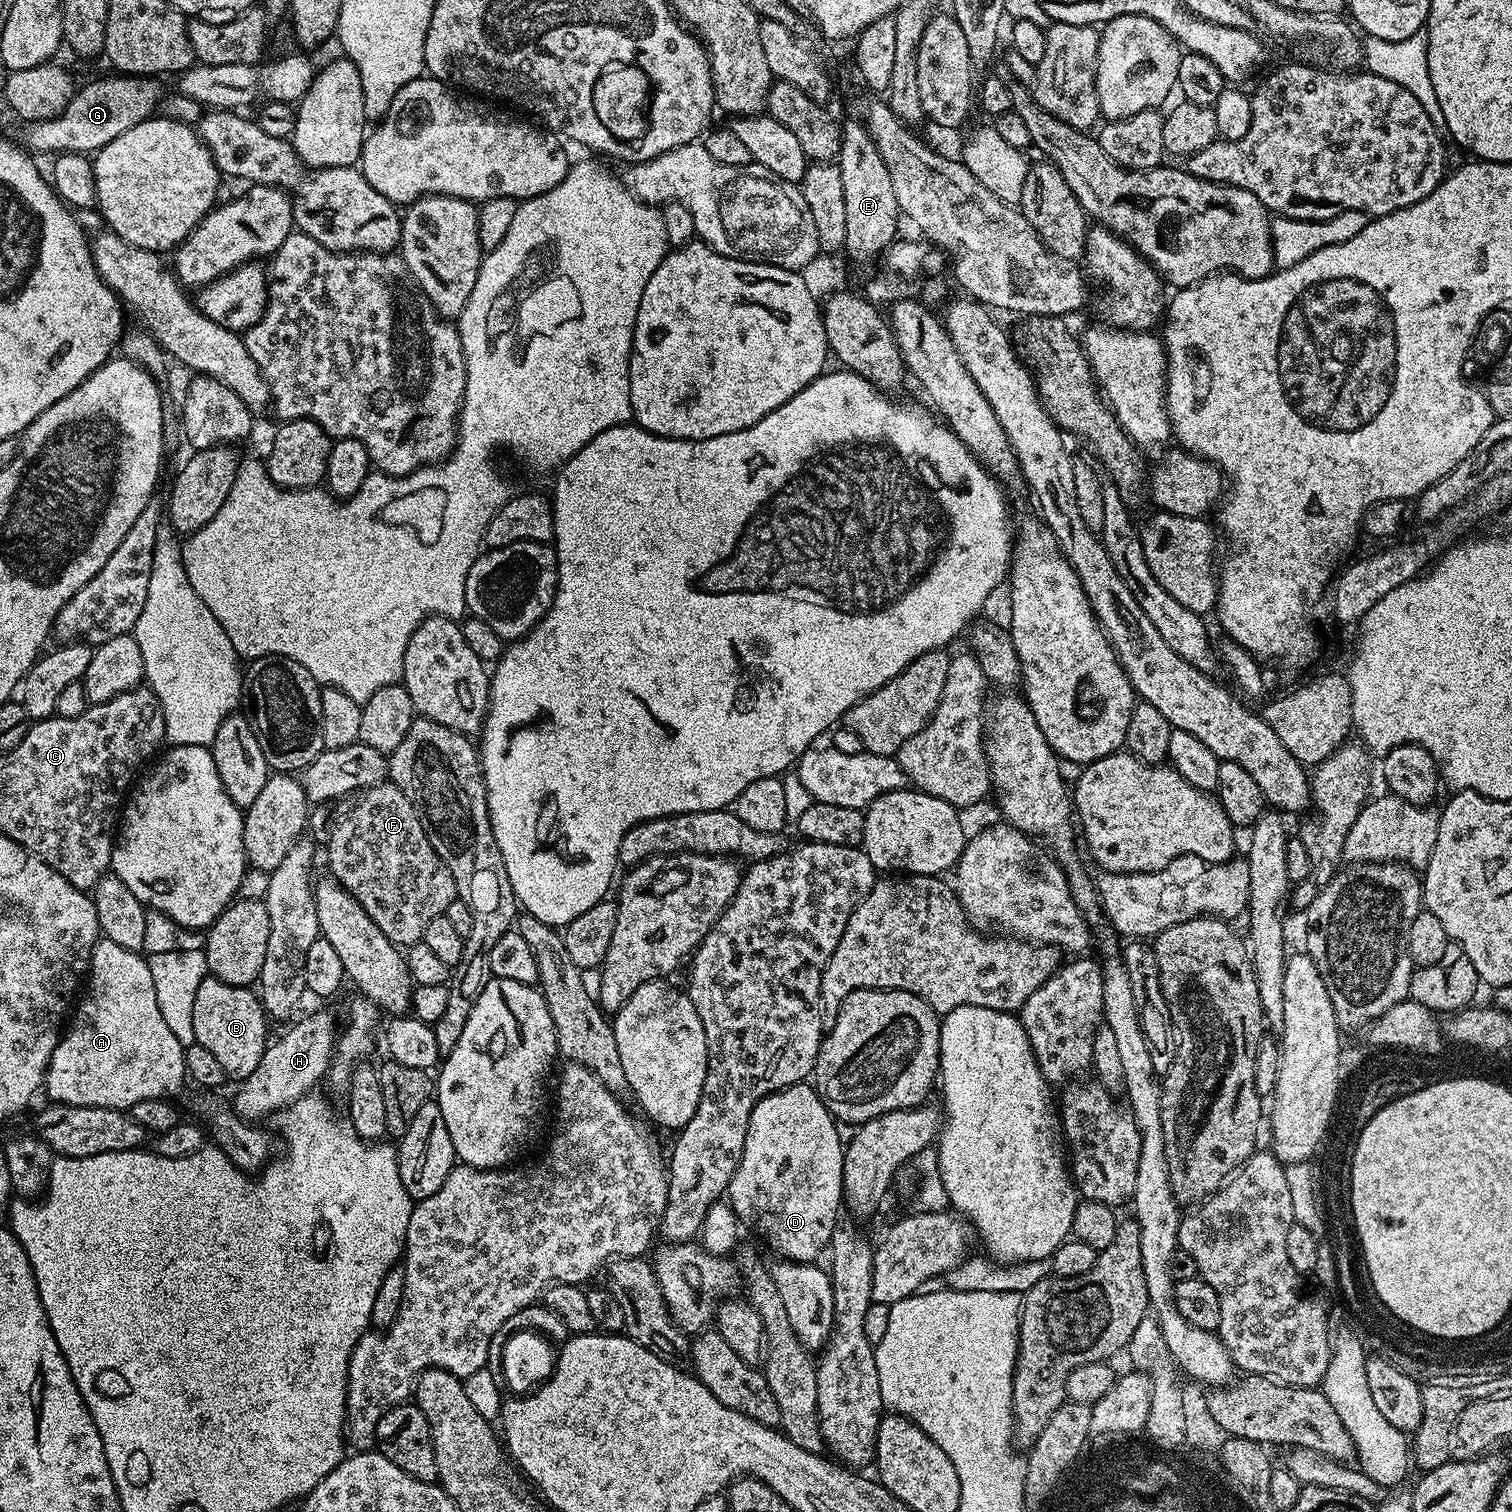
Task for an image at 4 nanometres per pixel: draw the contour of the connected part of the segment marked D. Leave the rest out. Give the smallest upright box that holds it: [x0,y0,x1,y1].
[726,1083,844,1264]

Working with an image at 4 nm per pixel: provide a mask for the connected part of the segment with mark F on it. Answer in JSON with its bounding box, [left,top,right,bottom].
[326,782,457,948]

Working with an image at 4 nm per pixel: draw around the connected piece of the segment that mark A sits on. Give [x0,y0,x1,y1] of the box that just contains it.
[44,937,186,1110]

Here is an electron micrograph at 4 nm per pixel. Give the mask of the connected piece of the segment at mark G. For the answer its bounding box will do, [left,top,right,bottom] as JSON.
[22,74,162,154]

